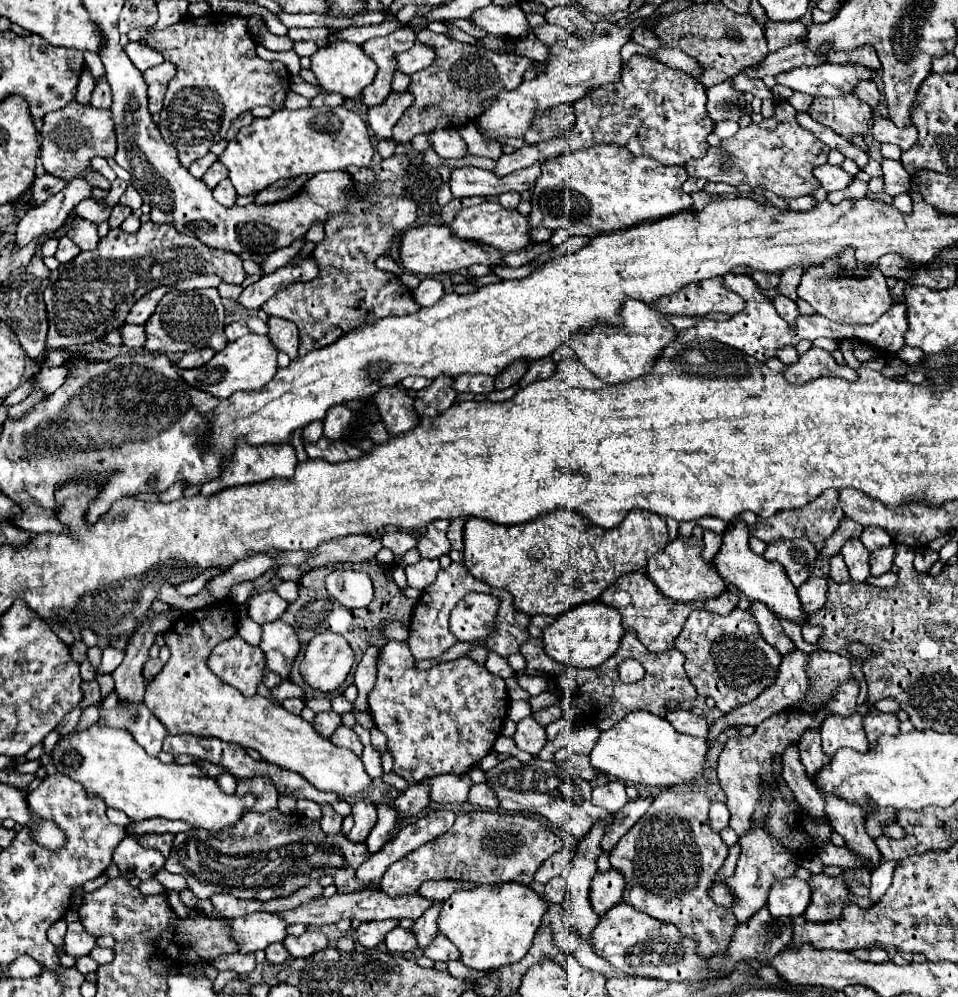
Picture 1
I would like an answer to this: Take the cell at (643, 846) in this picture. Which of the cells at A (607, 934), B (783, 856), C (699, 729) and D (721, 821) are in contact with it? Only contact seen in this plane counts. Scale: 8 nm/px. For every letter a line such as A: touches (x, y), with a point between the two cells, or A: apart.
A: touches (668, 922)
B: touches (733, 914)
C: apart
D: touches (707, 821)

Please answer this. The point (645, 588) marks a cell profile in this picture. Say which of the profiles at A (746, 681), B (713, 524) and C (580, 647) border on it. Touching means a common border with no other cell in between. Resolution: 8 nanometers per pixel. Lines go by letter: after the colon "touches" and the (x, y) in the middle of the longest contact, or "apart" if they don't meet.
A: touches (697, 609)
B: apart
C: touches (615, 610)

